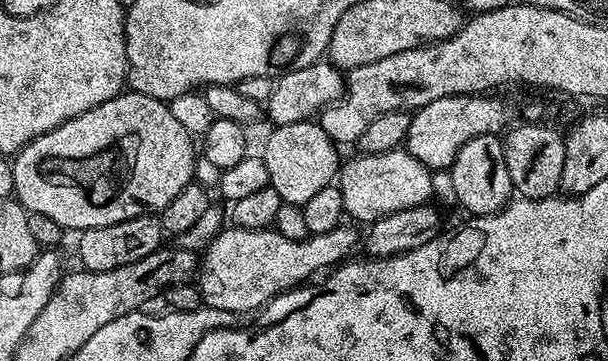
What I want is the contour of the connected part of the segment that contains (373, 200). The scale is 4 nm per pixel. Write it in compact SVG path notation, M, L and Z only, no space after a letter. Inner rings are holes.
M406 149L356 153L353 159L345 158L338 172L338 186L342 193L345 212L357 219L357 224L371 225L386 213L410 209L429 202L432 195L433 172Z

